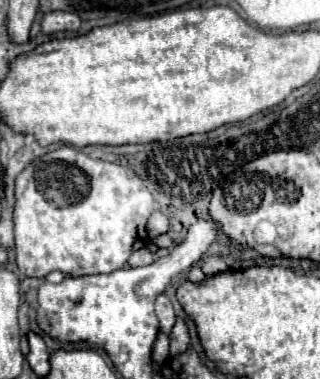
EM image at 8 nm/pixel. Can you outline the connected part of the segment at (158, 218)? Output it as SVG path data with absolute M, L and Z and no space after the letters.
M154 212L154 214L148 218L146 230L148 230L148 236L150 236L150 238L156 238L156 236L160 236L160 234L166 234L166 232L168 232L168 218L166 218L162 212Z

